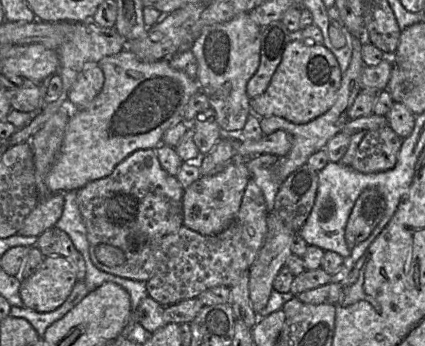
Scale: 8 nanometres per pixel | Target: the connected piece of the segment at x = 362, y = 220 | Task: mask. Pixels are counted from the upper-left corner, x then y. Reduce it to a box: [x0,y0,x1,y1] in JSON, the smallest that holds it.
[345,187,385,250]

